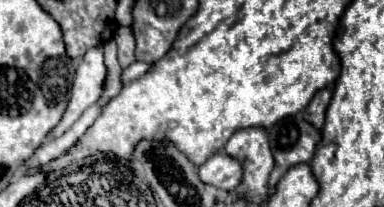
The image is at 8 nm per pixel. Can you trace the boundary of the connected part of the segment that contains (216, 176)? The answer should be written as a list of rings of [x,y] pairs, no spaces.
[[[218,152],[214,154],[212,158],[208,158],[200,168],[200,180],[204,184],[210,184],[210,186],[216,186],[220,190],[234,190],[238,184],[240,184],[240,178],[242,178],[242,168],[240,168],[240,162]]]

